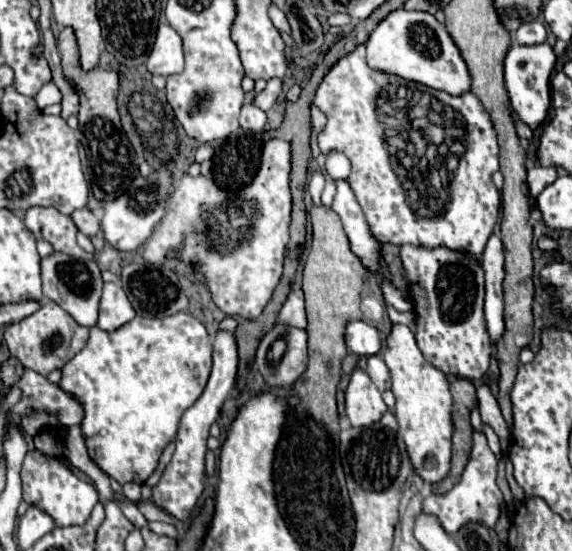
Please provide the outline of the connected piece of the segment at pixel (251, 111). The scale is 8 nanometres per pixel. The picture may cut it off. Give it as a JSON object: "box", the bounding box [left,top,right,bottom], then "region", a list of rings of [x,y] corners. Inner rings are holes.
{"box":[239,103,265,133],"region":[[[253,103],[243,105],[239,123],[241,123],[243,129],[249,129],[249,131],[255,131],[255,133],[261,133],[263,127],[265,127],[265,113],[263,113],[257,105],[253,105]]]}

